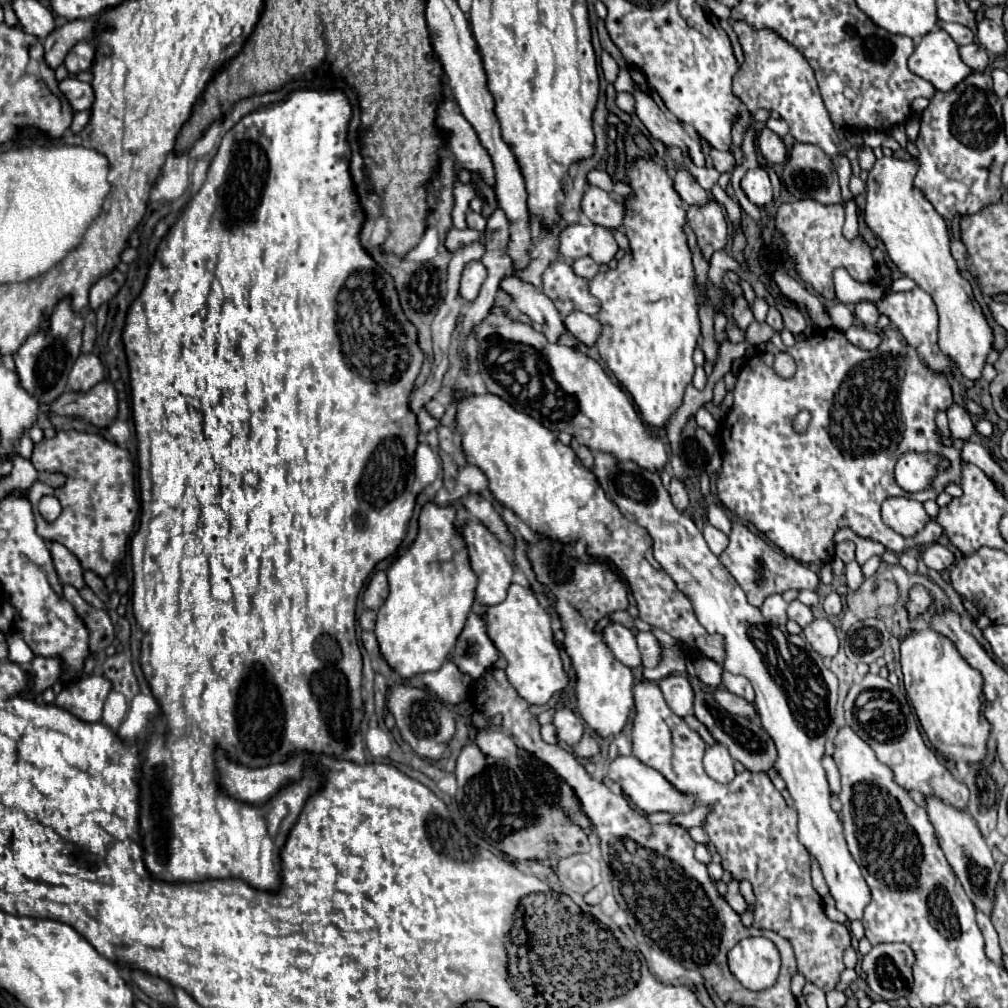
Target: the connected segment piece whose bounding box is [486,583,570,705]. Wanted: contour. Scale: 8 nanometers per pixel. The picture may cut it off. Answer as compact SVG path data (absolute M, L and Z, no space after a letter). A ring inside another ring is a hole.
M516 583L510 585L508 597L502 603L486 609L488 637L508 661L508 681L518 691L518 695L532 705L544 705L552 693L564 691L570 681L568 673L562 667L560 649L554 643L554 633L548 625L548 617L550 615L538 605L532 591Z

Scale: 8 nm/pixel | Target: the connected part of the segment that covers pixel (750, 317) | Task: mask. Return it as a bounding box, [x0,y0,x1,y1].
[732,295,754,329]

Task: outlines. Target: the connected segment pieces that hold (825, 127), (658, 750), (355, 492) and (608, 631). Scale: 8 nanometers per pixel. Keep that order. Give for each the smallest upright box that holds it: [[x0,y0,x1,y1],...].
[[732,21,844,157],[634,679,850,991],[122,87,424,891],[602,621,640,669]]

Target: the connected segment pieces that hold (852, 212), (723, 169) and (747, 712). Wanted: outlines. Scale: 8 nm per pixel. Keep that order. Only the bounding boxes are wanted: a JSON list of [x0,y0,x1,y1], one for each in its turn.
[[844,199,858,239],[712,149,736,173],[714,689,758,719]]

